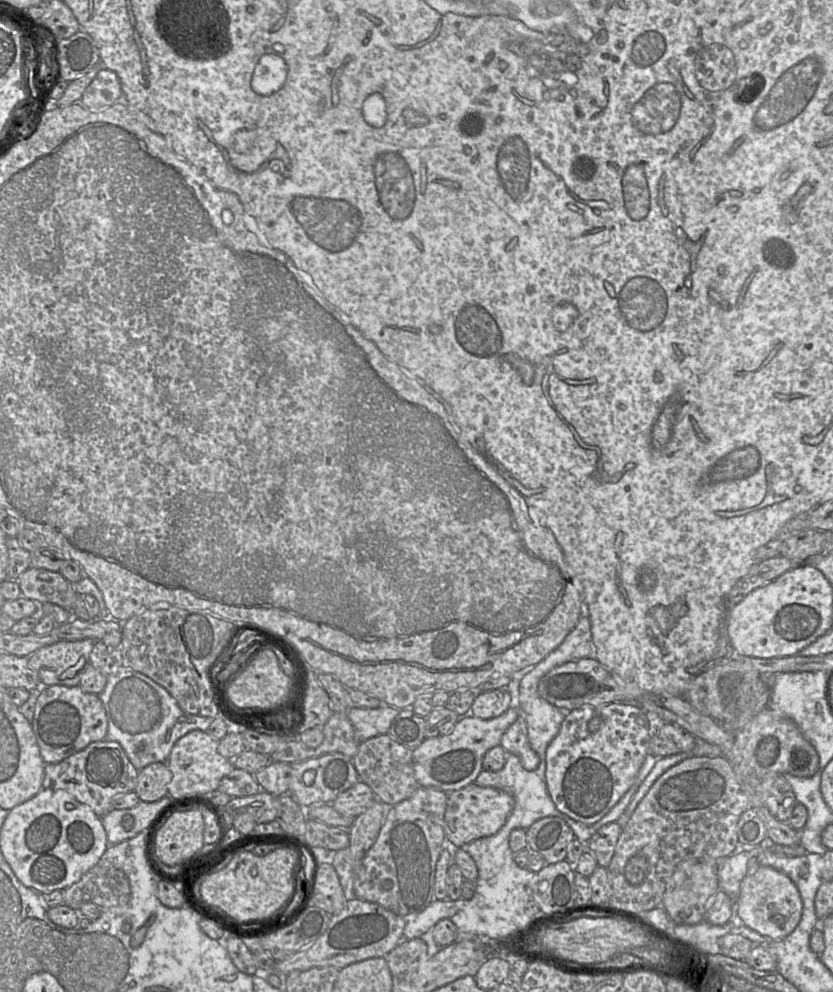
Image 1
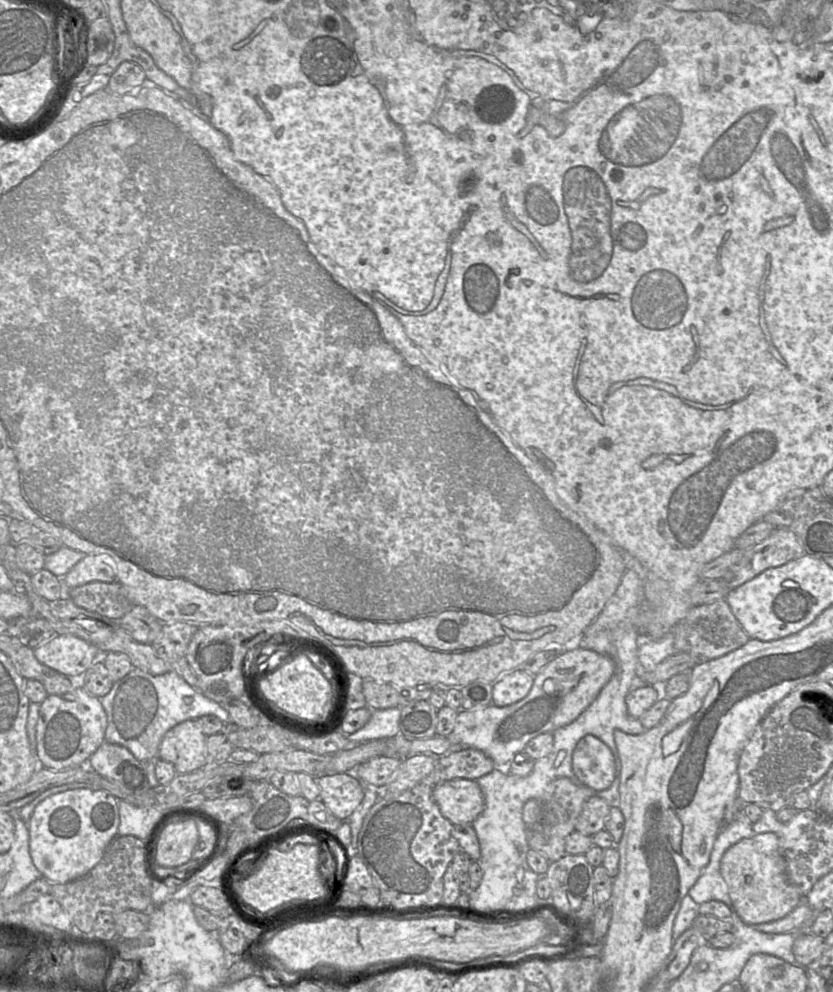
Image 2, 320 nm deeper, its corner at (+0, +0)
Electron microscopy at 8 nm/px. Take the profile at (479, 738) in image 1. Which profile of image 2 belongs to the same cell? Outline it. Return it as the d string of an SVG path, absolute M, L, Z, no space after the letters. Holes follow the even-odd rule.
M575 647L567 650L548 663L537 675L529 694L522 700L504 707L493 704L482 709L459 711L456 725L448 737L452 744L451 752L464 748L474 748L489 756L496 767L507 767L514 757L524 751L527 743L536 736L554 732L574 721L599 695L613 676L613 660L595 651Z

